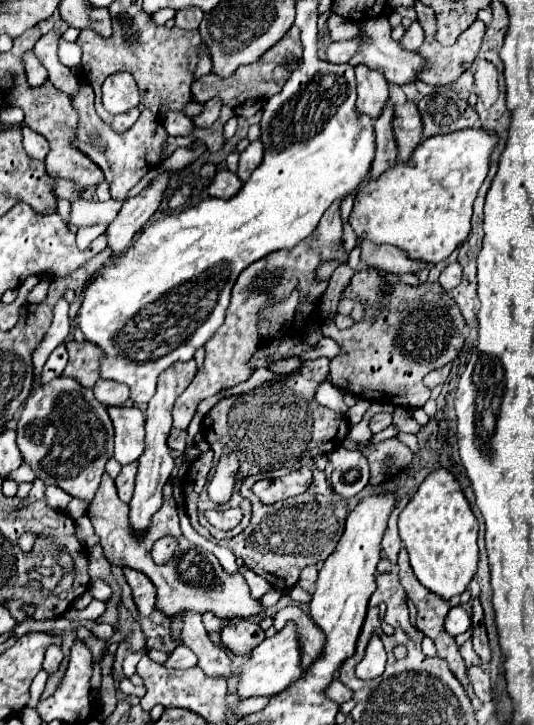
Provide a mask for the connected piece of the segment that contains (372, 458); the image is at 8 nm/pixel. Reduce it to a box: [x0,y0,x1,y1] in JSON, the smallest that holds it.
[362,438,414,486]

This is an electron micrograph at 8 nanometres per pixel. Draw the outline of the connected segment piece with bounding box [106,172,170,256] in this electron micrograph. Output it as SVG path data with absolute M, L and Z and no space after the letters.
M160 172L138 196L124 202L122 210L106 230L108 246L114 250L114 256L122 254L128 248L134 234L142 230L144 224L156 214L156 210L164 202L168 180L170 180L170 172Z

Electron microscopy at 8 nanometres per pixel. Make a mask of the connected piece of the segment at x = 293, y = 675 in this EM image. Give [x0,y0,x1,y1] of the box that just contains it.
[236,624,302,700]

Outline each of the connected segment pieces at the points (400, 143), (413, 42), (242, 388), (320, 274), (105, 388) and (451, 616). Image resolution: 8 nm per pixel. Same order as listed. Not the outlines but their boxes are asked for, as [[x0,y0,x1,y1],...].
[[392,102,422,160],[398,20,424,50],[222,368,280,398],[317,260,340,280],[92,380,130,406],[444,606,470,636]]

